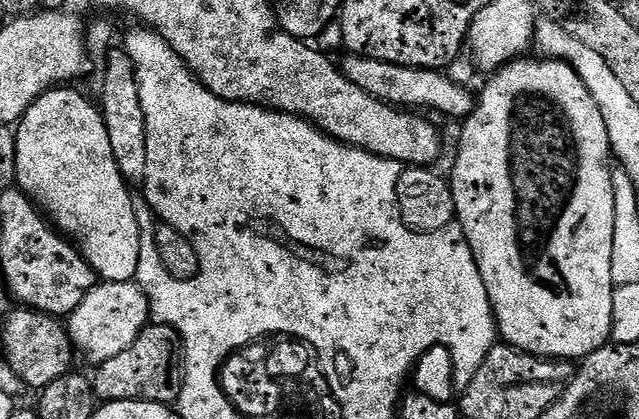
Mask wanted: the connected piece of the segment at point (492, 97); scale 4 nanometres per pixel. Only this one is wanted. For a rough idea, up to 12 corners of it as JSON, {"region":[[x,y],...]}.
{"region":[[564,60],[490,77],[449,175],[502,343],[612,339],[613,153]]}

